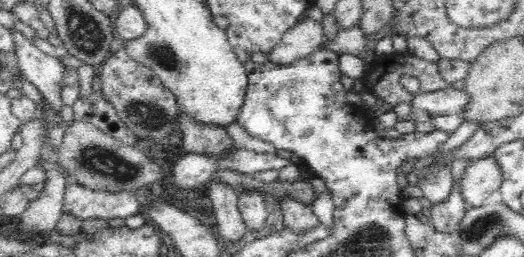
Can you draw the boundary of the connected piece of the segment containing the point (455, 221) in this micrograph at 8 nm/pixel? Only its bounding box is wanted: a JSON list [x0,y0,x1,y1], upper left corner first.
[427,181,468,233]

